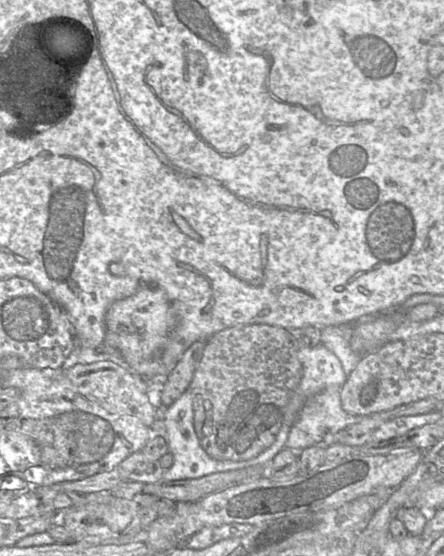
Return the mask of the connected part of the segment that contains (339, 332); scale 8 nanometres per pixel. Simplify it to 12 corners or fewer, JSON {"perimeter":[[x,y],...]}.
{"perimeter":[[355,323],[327,326],[320,343],[347,376],[362,358],[350,346]]}

